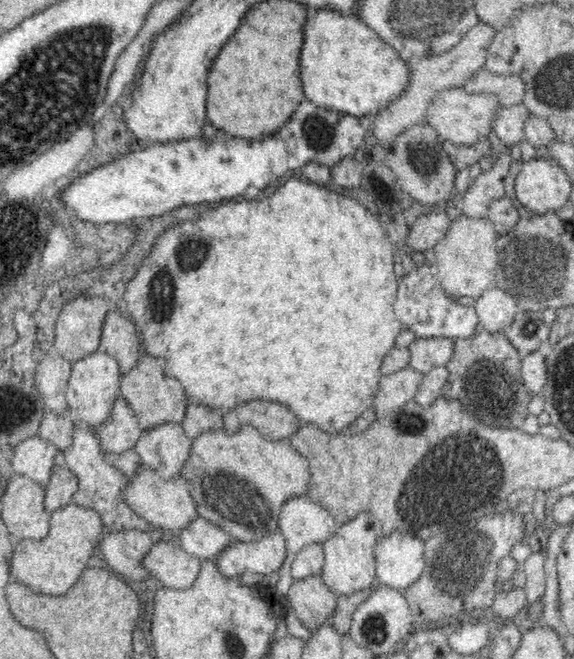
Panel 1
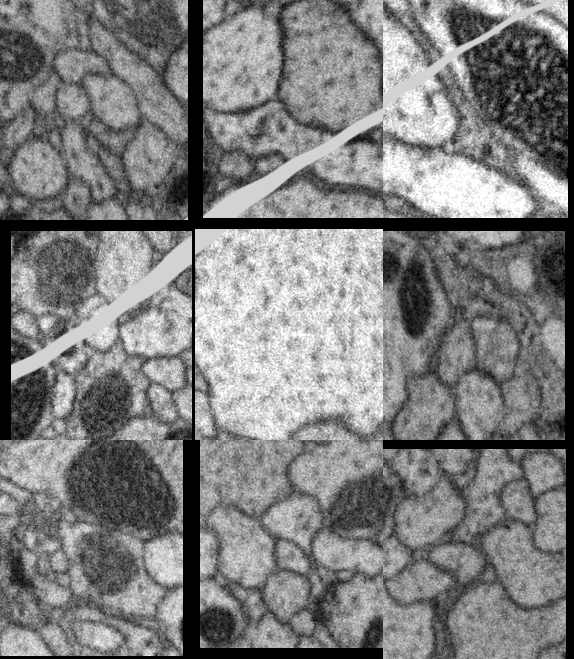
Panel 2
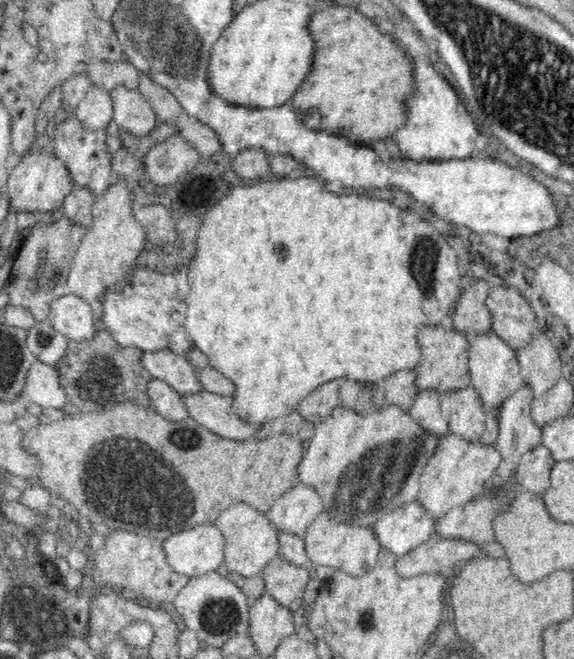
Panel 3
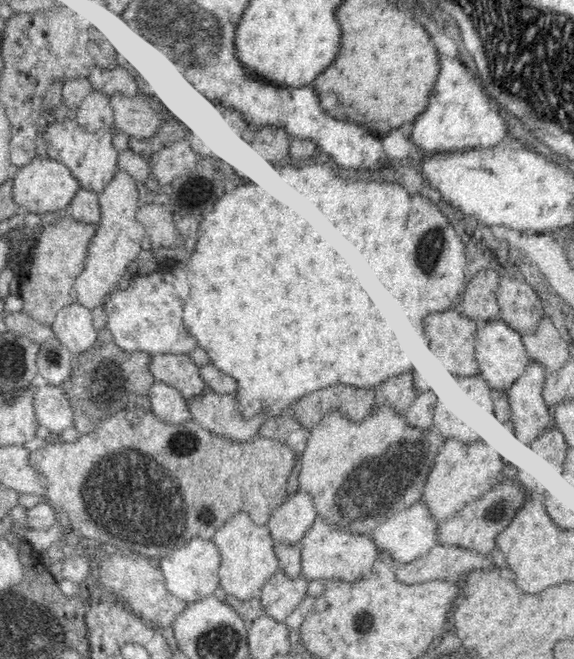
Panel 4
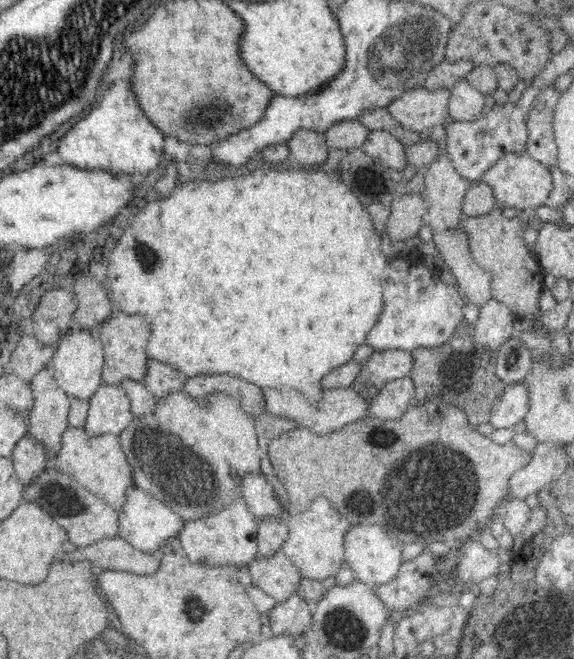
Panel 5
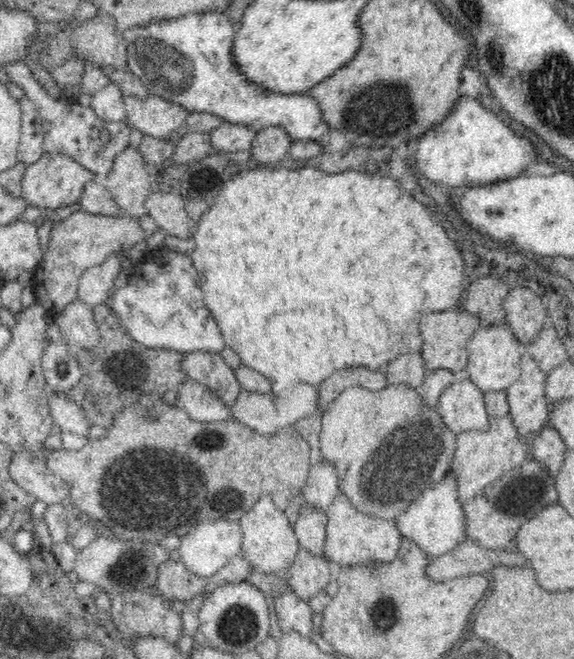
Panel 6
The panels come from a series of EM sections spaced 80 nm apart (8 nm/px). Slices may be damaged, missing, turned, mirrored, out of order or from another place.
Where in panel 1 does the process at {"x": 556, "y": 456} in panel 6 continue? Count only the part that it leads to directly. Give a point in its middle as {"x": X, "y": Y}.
{"x": 63, "y": 485}

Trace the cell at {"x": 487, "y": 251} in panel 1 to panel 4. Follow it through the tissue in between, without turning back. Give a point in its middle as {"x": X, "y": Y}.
{"x": 116, "y": 242}

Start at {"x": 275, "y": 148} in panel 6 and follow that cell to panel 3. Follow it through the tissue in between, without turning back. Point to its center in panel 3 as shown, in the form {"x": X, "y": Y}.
{"x": 250, "y": 164}

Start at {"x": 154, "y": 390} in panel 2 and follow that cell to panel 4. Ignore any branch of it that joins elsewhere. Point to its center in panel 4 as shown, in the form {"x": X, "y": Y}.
{"x": 167, "y": 402}

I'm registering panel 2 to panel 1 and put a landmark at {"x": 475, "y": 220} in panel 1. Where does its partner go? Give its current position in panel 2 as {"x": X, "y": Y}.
{"x": 99, "y": 210}

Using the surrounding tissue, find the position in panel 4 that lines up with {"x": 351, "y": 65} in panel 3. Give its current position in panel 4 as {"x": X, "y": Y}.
{"x": 363, "y": 50}

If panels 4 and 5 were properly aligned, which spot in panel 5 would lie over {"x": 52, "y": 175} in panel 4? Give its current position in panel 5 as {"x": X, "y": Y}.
{"x": 515, "y": 170}

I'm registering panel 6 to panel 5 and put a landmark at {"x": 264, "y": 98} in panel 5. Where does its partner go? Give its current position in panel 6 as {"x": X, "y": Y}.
{"x": 313, "y": 96}

